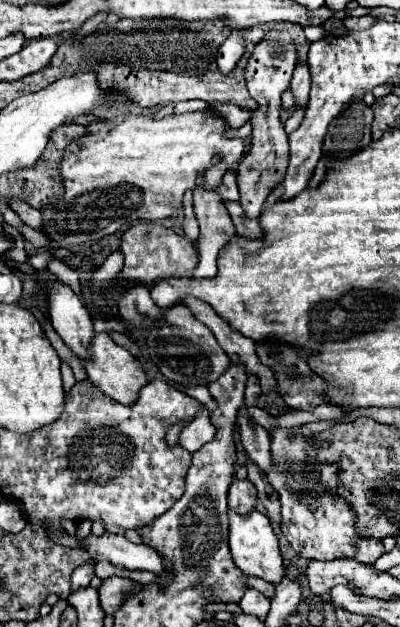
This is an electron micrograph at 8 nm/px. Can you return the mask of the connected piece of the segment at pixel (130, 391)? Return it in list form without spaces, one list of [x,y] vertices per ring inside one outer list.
[[[99,332],[95,334],[93,342],[91,342],[91,348],[89,348],[89,356],[91,360],[89,362],[83,362],[85,364],[85,370],[89,374],[89,380],[101,388],[107,396],[111,396],[113,400],[121,402],[121,404],[133,404],[133,400],[137,400],[137,392],[141,390],[141,386],[147,384],[147,374],[141,366],[139,360],[135,360],[127,348],[121,348],[117,346],[107,332]]]

